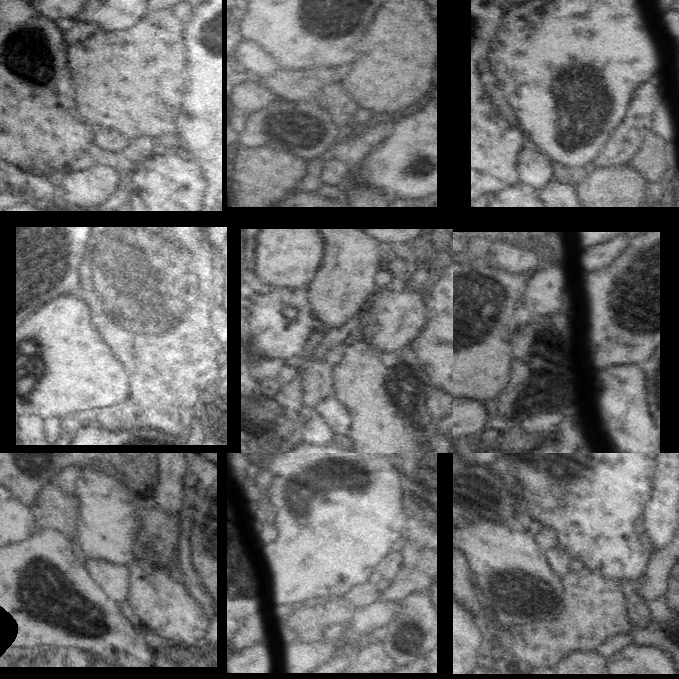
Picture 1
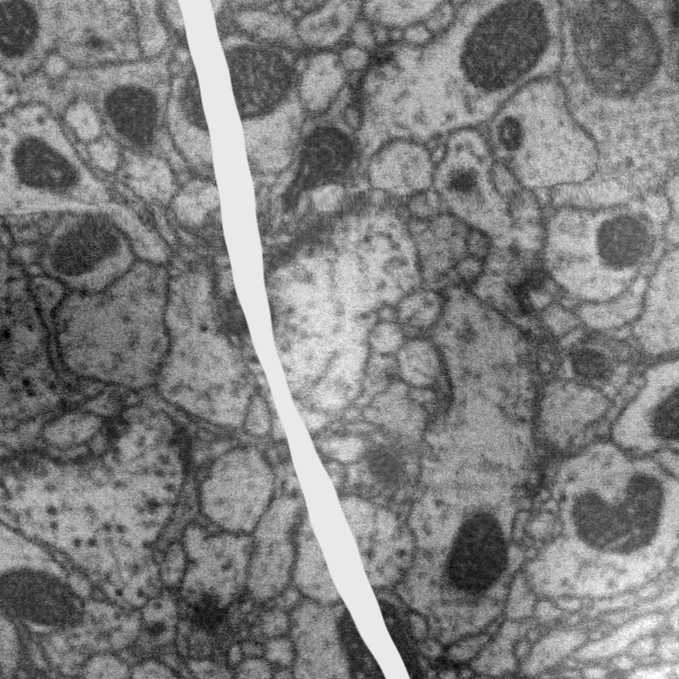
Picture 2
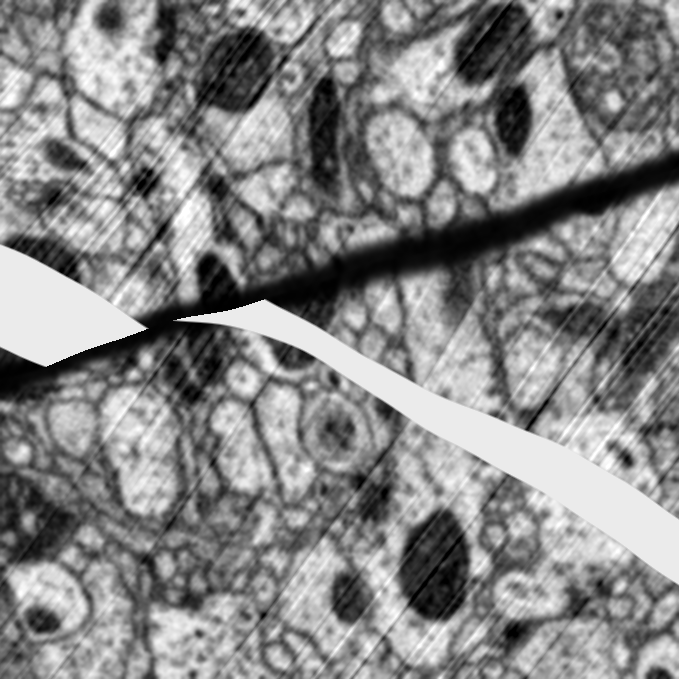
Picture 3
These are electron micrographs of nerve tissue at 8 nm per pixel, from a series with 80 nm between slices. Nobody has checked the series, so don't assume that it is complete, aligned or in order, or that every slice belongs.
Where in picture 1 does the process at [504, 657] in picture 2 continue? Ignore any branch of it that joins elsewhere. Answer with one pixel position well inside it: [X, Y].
[253, 665]

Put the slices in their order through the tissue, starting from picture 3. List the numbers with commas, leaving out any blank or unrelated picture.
3, 1, 2

